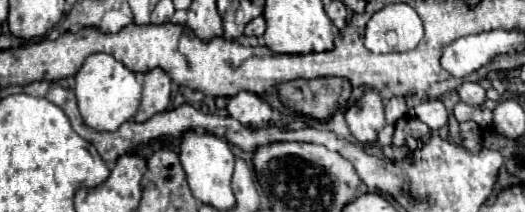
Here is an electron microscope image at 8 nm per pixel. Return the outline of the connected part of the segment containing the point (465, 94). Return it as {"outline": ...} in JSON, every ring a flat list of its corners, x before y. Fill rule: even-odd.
{"outline":[[462,83,458,95,466,105,474,105,474,107,484,105,486,101,486,89,480,83]]}

